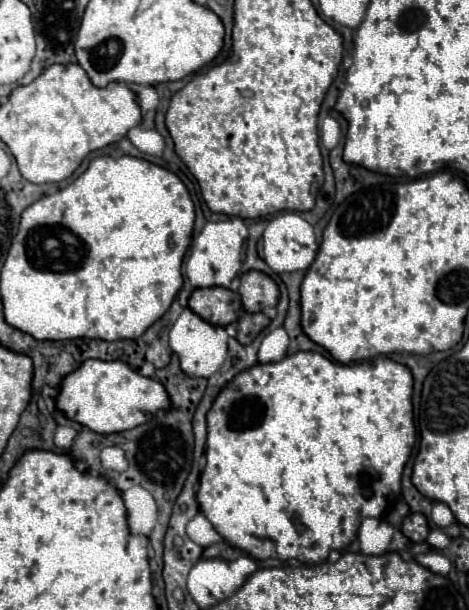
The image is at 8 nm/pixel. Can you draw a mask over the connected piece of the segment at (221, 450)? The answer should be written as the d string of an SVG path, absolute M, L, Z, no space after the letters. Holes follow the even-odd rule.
M296 352L288 354L280 362L254 364L240 374L236 374L216 396L212 408L208 410L208 444L206 444L206 468L200 476L198 504L202 514L212 522L214 530L222 534L230 544L246 550L258 560L278 558L278 560L300 560L304 564L320 564L328 558L332 550L346 548L354 538L360 522L364 518L382 518L386 508L400 496L400 476L412 454L416 442L414 414L412 414L412 372L390 358L366 360L358 364L338 364L316 352ZM294 518L304 524L304 530L296 530Z

